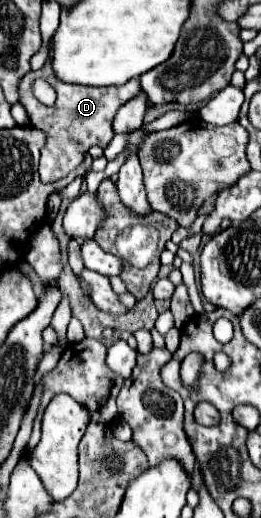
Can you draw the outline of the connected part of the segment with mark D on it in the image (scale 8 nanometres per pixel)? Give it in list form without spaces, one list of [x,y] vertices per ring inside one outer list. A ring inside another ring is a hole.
[[[48,63],[40,71],[30,71],[22,77],[18,85],[20,93],[20,103],[24,105],[32,127],[42,131],[46,135],[46,145],[42,147],[42,157],[40,157],[40,179],[44,183],[52,183],[68,175],[72,169],[76,169],[82,161],[82,153],[88,151],[92,145],[100,145],[106,149],[106,145],[114,137],[112,129],[112,119],[118,111],[120,105],[124,105],[128,99],[132,99],[136,93],[140,93],[140,81],[132,79],[120,87],[76,87],[68,83],[60,83],[58,79],[52,79],[52,69]],[[34,79],[46,79],[58,93],[58,99],[52,107],[42,105],[34,95],[32,95],[32,81]]]

